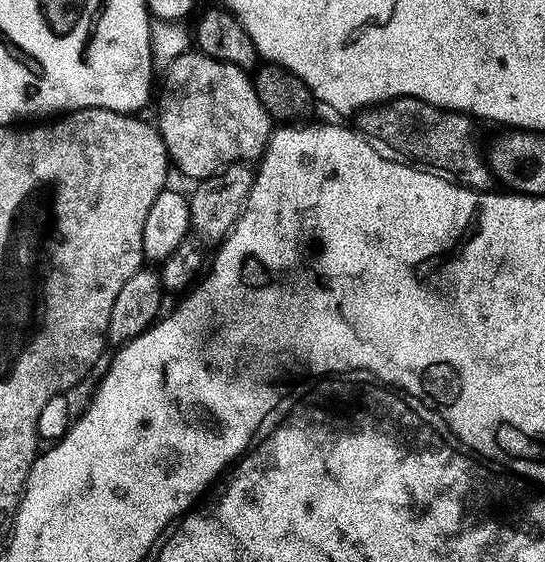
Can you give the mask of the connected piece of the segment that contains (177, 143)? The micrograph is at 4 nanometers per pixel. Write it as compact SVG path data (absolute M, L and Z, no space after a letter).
M186 51L164 66L165 82L160 82L157 101L157 118L155 124L161 133L163 143L169 152L169 160L185 177L204 179L219 172L224 165L233 161L246 163L260 158L265 152L265 145L275 125L269 112L259 103L259 95L255 95L252 76L246 70L235 67L231 63L223 63L219 59L209 57L200 51Z

